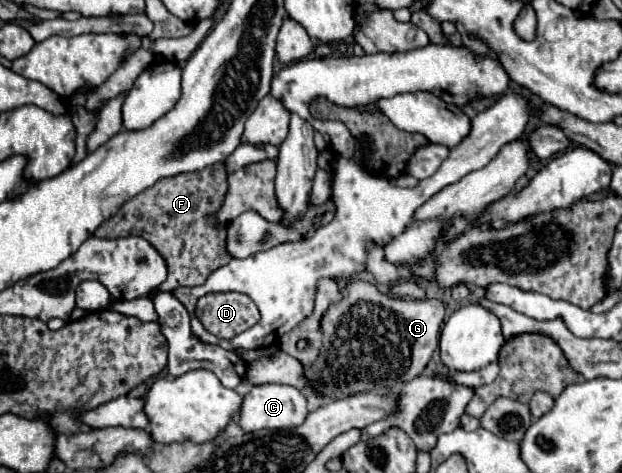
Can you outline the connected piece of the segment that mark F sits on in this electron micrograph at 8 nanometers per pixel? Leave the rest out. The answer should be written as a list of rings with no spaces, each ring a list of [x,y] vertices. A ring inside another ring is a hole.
[[[217,163],[201,171],[161,179],[153,187],[129,199],[113,217],[103,221],[97,229],[97,237],[117,239],[139,235],[147,239],[165,259],[169,269],[169,275],[165,283],[159,285],[159,291],[175,291],[177,287],[203,285],[215,269],[231,261],[225,251],[227,231],[217,229],[213,221],[213,213],[221,207],[227,189],[225,177],[225,165]]]

